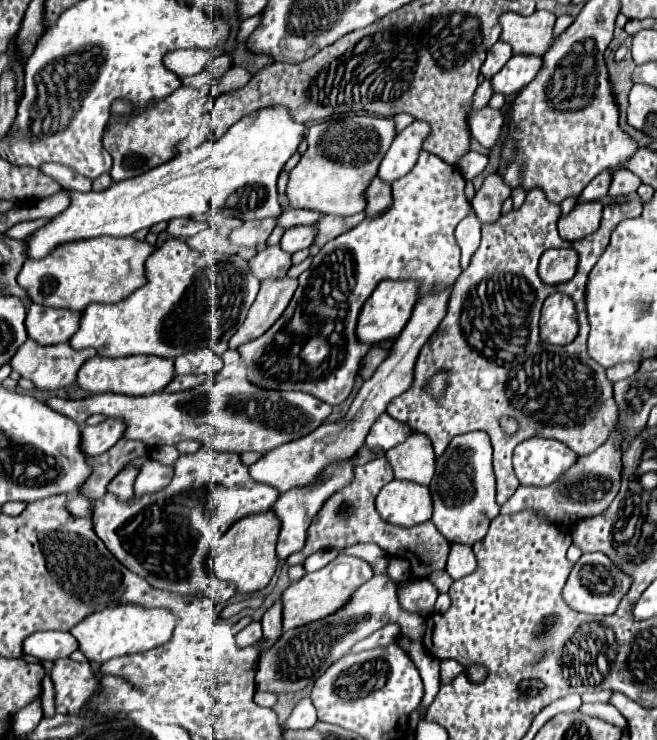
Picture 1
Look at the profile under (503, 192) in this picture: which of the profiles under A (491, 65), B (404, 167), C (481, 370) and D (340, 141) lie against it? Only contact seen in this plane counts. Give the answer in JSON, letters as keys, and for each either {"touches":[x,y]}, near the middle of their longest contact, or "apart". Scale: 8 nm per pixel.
{"A":"apart","B":"apart","C":{"touches":[492,221]},"D":"apart"}

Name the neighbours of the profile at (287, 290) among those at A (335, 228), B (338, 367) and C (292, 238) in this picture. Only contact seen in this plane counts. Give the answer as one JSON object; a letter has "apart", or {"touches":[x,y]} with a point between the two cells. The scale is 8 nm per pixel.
{"A":"apart","B":{"touches":[276,321]},"C":"apart"}

